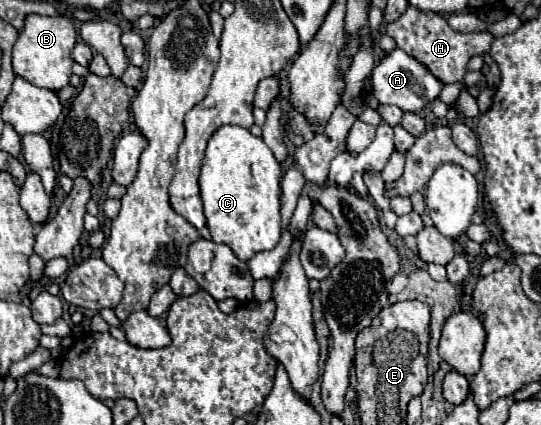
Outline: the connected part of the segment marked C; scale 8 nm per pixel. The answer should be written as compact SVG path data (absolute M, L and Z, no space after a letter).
M220 126L208 140L206 158L200 174L200 194L204 202L206 226L212 234L212 240L230 246L234 254L244 262L248 262L258 252L272 250L280 240L280 180L280 164L276 162L274 154L262 138L252 136L246 128L240 126Z

